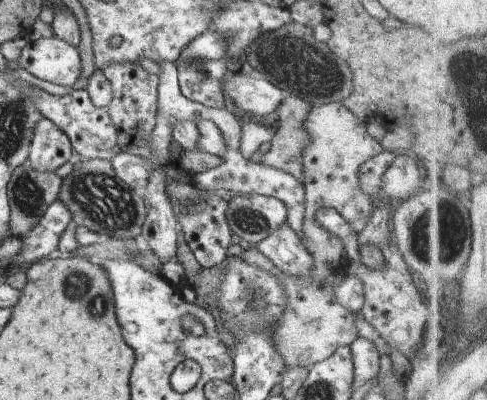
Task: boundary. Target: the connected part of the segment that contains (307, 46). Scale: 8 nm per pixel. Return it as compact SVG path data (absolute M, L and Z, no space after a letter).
M290 22L277 31L262 33L245 51L244 66L263 74L263 78L284 92L301 97L314 107L339 103L354 92L353 72L347 62L334 55L326 43L315 40L314 29Z

